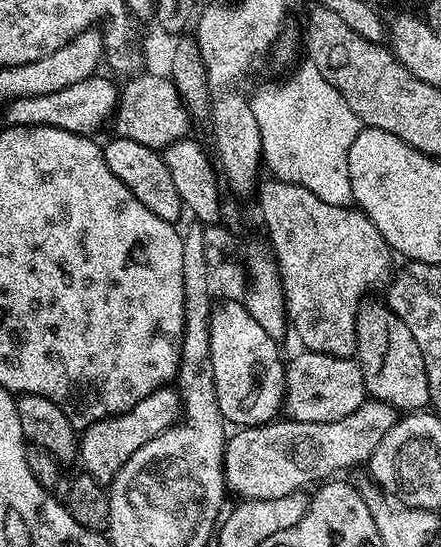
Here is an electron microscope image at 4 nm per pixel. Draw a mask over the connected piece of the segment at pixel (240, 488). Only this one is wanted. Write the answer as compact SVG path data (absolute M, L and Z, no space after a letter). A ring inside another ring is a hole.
M371 398L356 413L340 417L340 421L301 423L282 417L258 427L235 430L223 450L225 486L242 499L271 499L309 488L309 483L321 484L345 467L365 464L380 443L380 437L392 429L399 417L399 412L389 404Z

